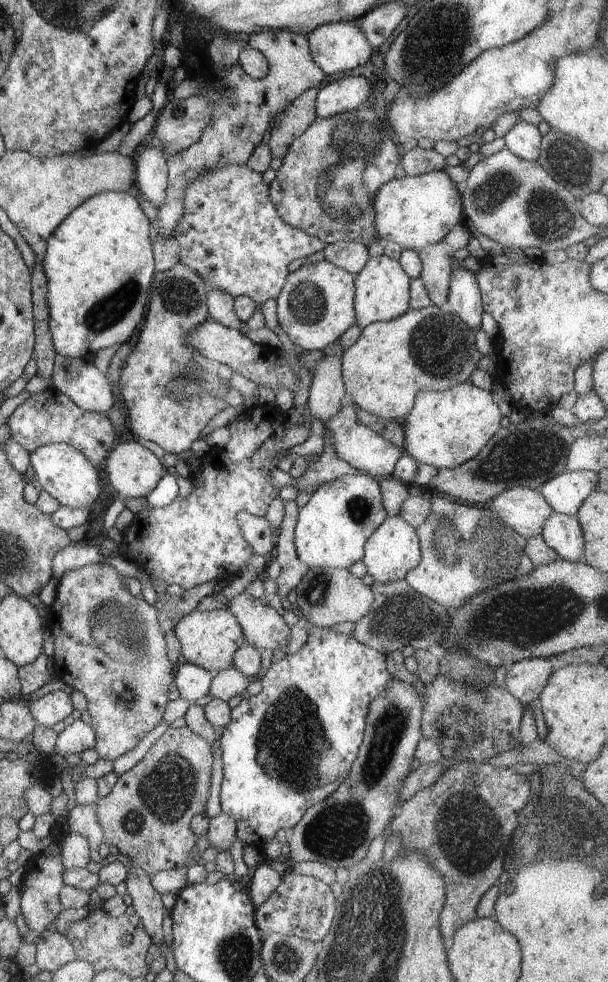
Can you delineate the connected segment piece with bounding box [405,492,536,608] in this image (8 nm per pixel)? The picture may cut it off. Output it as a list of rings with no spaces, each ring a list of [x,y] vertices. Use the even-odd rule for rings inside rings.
[[[429,492],[429,497],[432,512],[416,528],[421,562],[405,577],[422,596],[454,608],[488,586],[526,576],[536,568],[525,552],[527,539],[507,526],[489,505],[475,507],[433,492]]]

